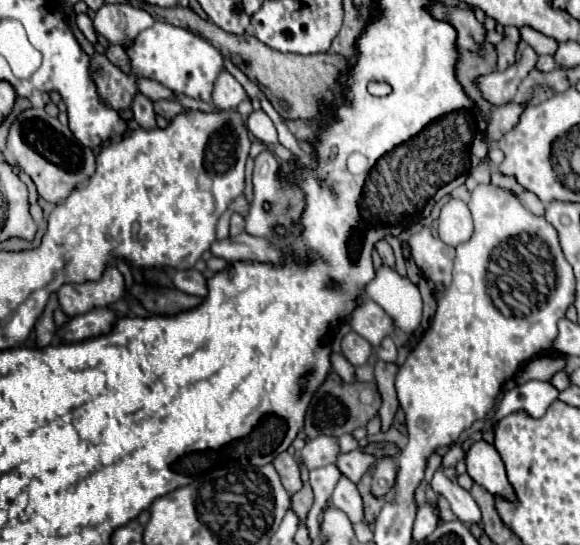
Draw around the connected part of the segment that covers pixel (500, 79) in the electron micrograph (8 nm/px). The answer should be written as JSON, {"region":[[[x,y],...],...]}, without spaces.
{"region":[[[524,46],[520,60],[514,64],[514,68],[508,68],[504,72],[494,72],[488,76],[478,78],[478,86],[488,102],[494,106],[502,106],[506,102],[514,100],[518,84],[528,76],[528,72],[536,66],[536,52],[530,46]]]}

